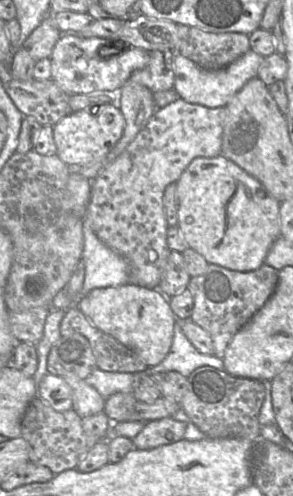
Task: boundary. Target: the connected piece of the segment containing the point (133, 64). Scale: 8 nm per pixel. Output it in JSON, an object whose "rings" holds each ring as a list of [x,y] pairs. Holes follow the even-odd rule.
{"rings":[[[63,33],[49,58],[51,80],[69,95],[119,92],[134,71],[148,64],[150,52],[137,47],[116,50],[115,46],[106,45],[108,43],[109,40],[104,38],[84,38],[77,33]],[[112,54],[117,55],[107,59],[100,56]]]}

